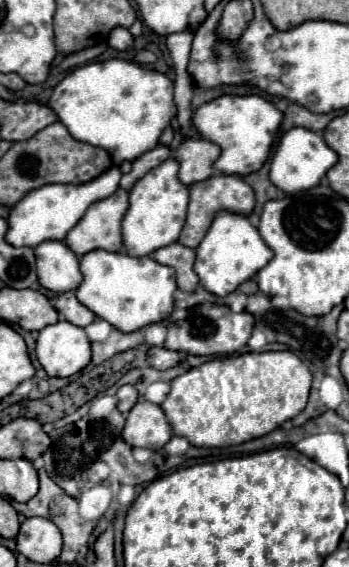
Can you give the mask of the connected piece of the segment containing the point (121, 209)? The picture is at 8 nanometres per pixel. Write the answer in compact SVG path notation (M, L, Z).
M117 189L111 197L93 203L83 219L69 231L65 243L81 257L95 249L123 251L121 221L129 209L129 193Z

